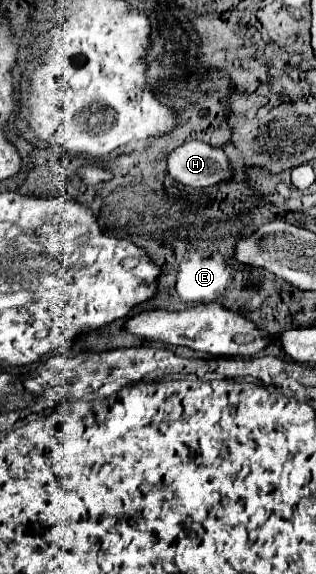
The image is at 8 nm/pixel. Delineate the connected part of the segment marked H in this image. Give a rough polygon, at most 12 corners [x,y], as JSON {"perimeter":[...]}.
{"perimeter":[[187,141],[167,161],[169,175],[187,187],[233,179],[223,149]]}

